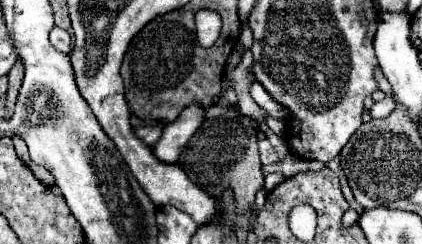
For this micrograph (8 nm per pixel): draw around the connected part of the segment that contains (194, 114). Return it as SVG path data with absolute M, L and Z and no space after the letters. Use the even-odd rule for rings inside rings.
M186 106L184 112L180 112L180 116L174 122L164 126L162 136L154 146L156 158L174 164L188 138L192 138L192 134L202 126L204 118L206 118L204 106Z

